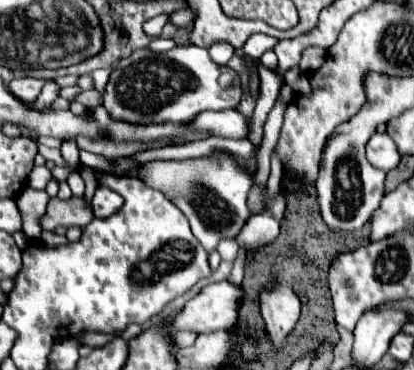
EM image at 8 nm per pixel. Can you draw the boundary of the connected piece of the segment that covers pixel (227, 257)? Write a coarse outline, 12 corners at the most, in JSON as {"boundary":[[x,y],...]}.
{"boundary":[[237,237],[221,239],[217,251],[223,261],[235,261]]}

